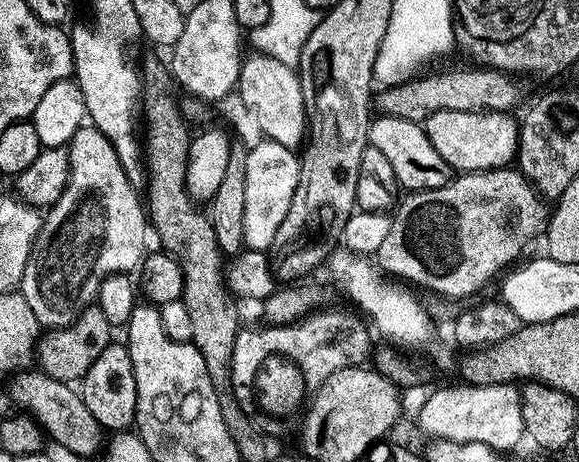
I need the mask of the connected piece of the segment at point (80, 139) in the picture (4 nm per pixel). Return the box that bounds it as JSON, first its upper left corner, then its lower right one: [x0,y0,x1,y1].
[20,125,148,328]

